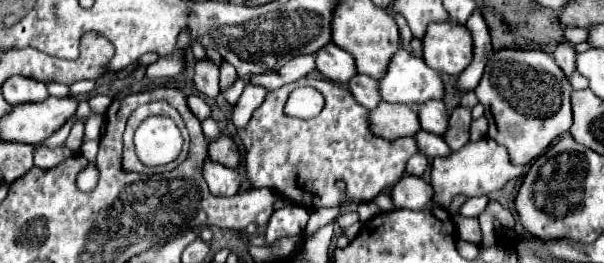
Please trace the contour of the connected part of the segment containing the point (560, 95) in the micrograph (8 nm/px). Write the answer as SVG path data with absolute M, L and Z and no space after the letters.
M499 49L491 55L485 73L475 89L479 103L485 107L487 117L491 117L493 129L489 129L489 137L499 145L505 145L513 165L529 165L539 155L543 155L549 145L571 127L571 85L563 69L551 59L549 53L541 49L523 51L523 49Z

